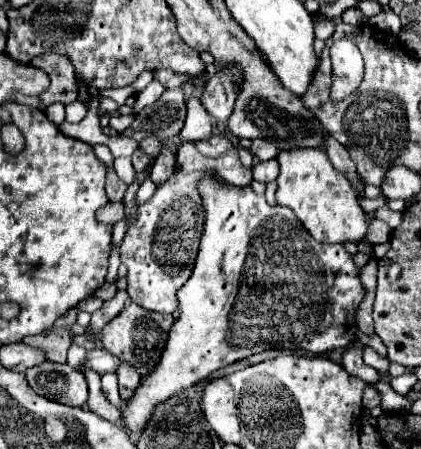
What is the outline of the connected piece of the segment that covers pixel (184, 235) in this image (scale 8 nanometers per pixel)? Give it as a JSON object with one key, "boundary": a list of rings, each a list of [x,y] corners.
{"boundary":[[[213,170],[175,172],[167,182],[159,184],[155,194],[139,206],[137,222],[127,230],[121,244],[121,262],[127,266],[127,294],[145,310],[173,314],[177,310],[177,290],[189,280],[199,238],[205,224],[203,200],[199,198],[197,184],[203,176],[215,174]]]}

